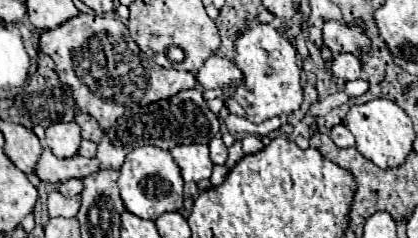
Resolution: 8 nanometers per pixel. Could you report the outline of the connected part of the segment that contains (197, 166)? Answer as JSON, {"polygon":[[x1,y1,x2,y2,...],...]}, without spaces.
{"polygon":[[177,145,177,147,171,147,169,153,173,161,179,165,181,175,187,183,211,177,213,163,209,159,207,145]]}

